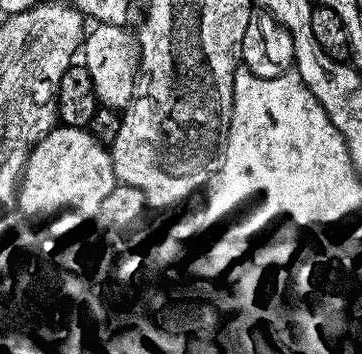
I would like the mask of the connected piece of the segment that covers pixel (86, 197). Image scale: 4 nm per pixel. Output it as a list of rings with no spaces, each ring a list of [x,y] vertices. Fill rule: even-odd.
[[[56,126],[40,136],[27,156],[19,182],[17,208],[27,218],[54,218],[68,210],[80,218],[94,218],[116,183],[111,153],[96,136],[87,128]]]

